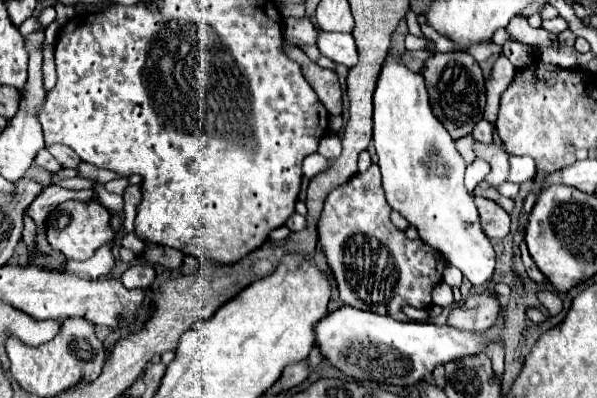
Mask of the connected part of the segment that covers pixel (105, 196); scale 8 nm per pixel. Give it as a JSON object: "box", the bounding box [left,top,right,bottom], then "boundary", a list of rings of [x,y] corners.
{"box":[95,181,123,211],"boundary":[[[95,181],[95,191],[97,191],[97,195],[99,195],[99,201],[101,201],[107,209],[113,209],[113,211],[121,211],[121,209],[123,209],[123,199],[121,199],[119,195],[111,195],[109,191],[105,191],[105,187],[103,187],[99,181]]]}

